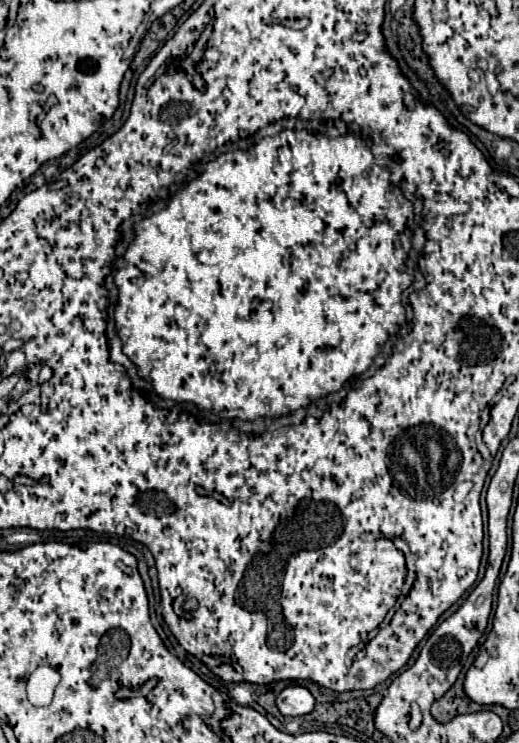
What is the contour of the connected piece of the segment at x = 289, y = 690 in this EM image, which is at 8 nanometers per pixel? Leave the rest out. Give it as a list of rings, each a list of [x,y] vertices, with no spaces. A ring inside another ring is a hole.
[[[289,685],[277,695],[277,707],[287,717],[305,715],[305,713],[313,711],[313,705],[315,705],[315,699],[307,687]]]

